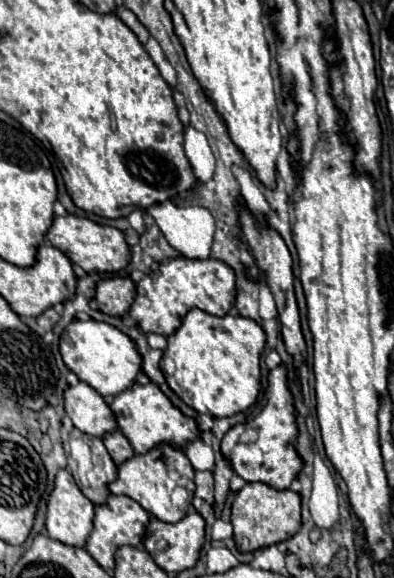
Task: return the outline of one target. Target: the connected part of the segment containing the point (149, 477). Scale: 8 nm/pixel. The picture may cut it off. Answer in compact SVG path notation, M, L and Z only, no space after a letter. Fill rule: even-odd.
M158 443L144 455L132 455L122 465L118 465L118 477L116 481L108 485L110 493L126 495L134 499L136 503L142 505L144 511L148 511L152 517L166 521L166 523L176 523L186 515L184 509L174 507L170 501L170 495L176 487L184 487L192 495L194 493L194 469L188 457L184 455L184 451L172 443Z

